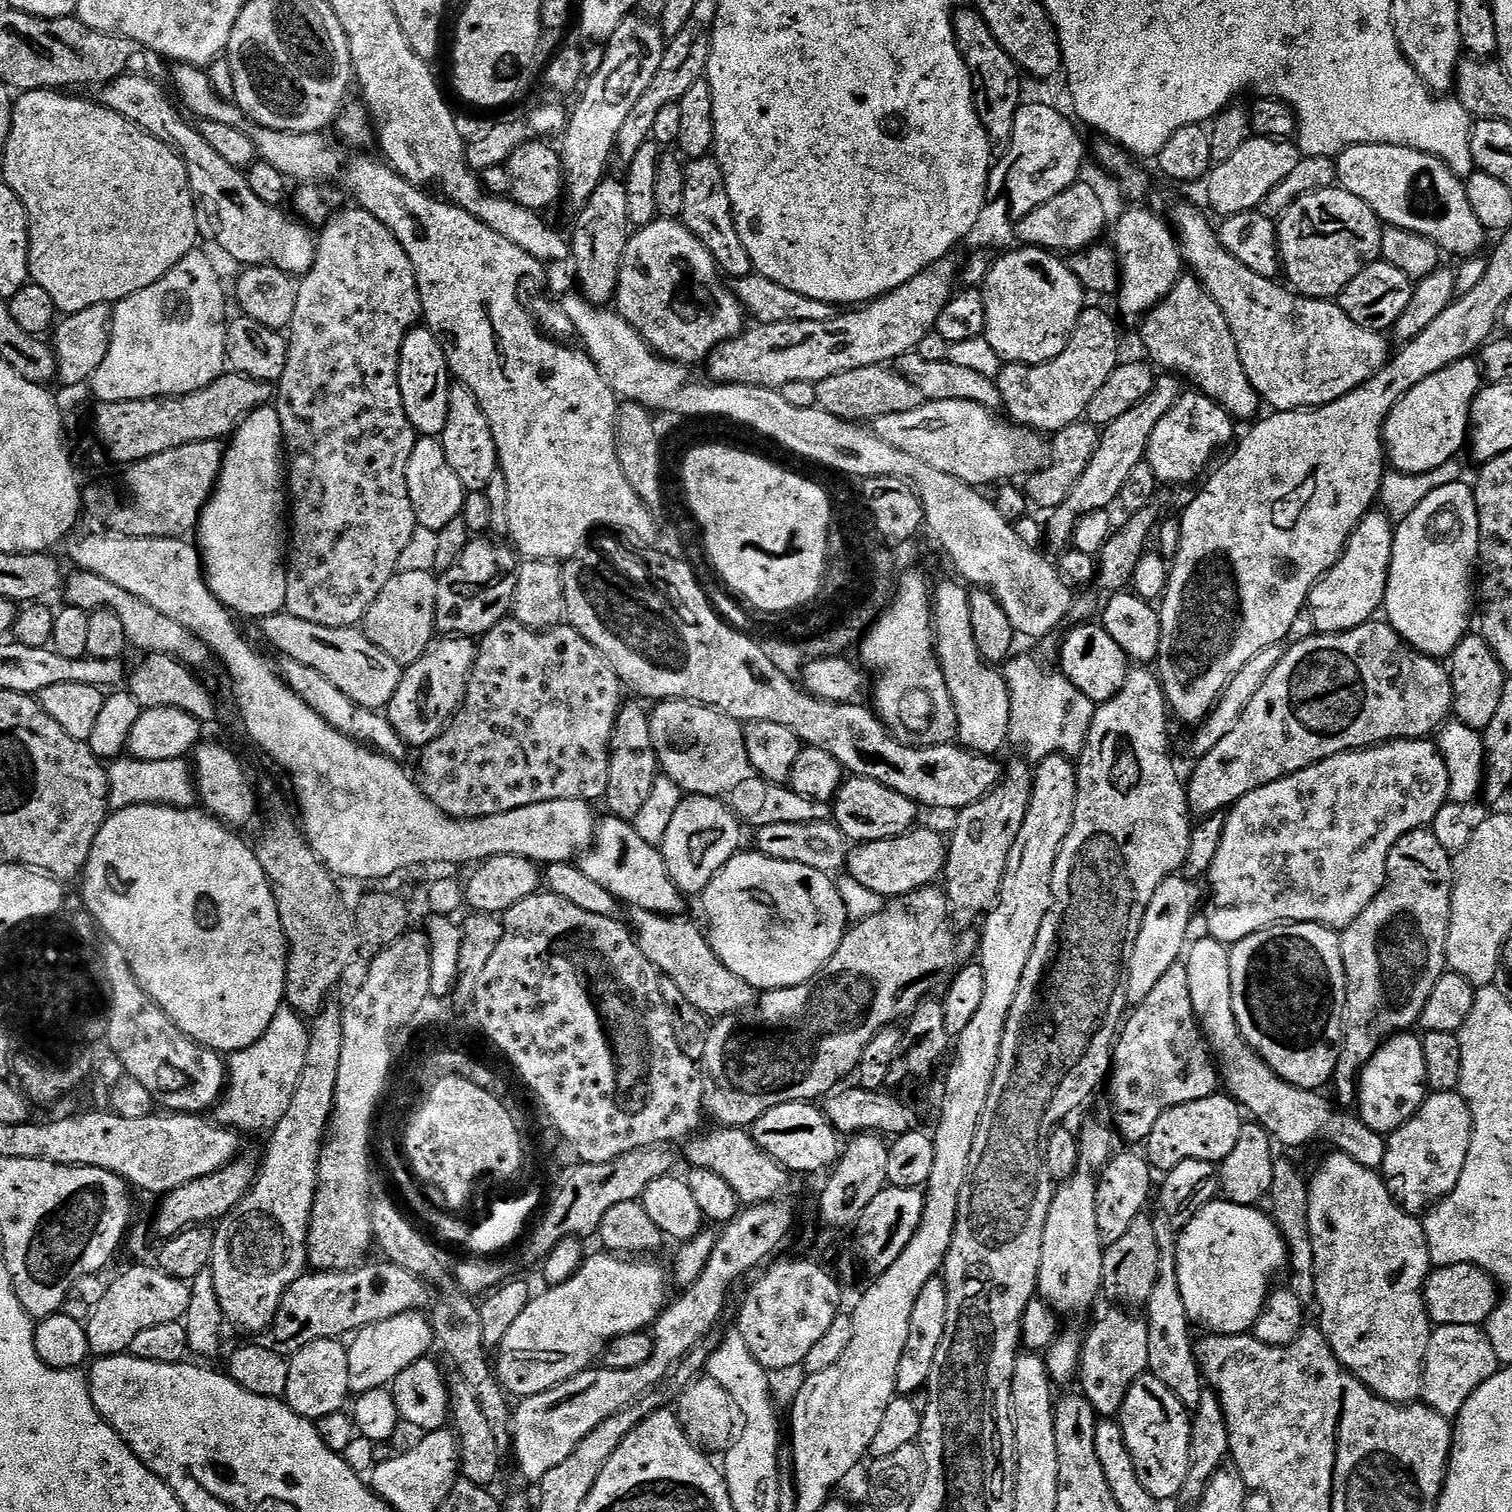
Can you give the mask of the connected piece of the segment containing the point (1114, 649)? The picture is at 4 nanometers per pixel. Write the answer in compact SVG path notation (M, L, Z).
M1084 622L1073 628L1076 629L1065 638L1060 648L1059 671L1096 706L1105 704L1119 694L1120 687L1126 682L1130 671L1128 656L1099 623Z

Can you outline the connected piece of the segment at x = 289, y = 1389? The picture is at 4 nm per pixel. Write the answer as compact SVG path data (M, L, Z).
M339 1339L315 1340L291 1353L283 1394L286 1403L302 1418L313 1422L321 1420L326 1414L341 1411L350 1400L347 1354L347 1347Z

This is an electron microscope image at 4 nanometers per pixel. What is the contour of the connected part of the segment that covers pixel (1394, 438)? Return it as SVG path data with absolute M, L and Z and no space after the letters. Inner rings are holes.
M1472 358L1432 372L1412 387L1391 408L1384 422L1384 449L1389 465L1397 472L1428 473L1459 457L1470 430L1470 405L1481 387L1482 369Z

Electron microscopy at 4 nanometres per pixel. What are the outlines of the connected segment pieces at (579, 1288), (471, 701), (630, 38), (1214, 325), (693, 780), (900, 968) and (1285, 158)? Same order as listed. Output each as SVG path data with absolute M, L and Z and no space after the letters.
M603 1254L604 1256L592 1256L583 1261L580 1267L576 1269L568 1280L562 1282L561 1284L553 1284L551 1286L545 1287L544 1293L541 1296L538 1294L533 1295L529 1304L522 1314L518 1315L515 1319L514 1324L510 1326L506 1332L506 1336L502 1338L501 1344L498 1347L498 1354L500 1357L494 1360L494 1372L498 1377L501 1384L504 1385L505 1389L513 1397L523 1398L525 1396L542 1394L543 1391L548 1391L552 1387L562 1383L566 1377L569 1375L570 1370L568 1370L568 1360L572 1360L573 1373L582 1372L586 1368L593 1367L596 1355L603 1353L606 1346L612 1343L612 1340L618 1338L620 1335L630 1334L631 1332L643 1332L645 1330L651 1329L652 1325L655 1324L656 1319L660 1317L660 1313L664 1311L666 1307L666 1299L664 1300L664 1280L666 1284L666 1272L659 1268L656 1264L651 1264L651 1259L648 1258L621 1258L616 1254Z
M505 618L499 620L495 626L479 637L478 647L476 650L476 661L472 664L472 673L468 675L468 688L464 691L464 702L456 710L455 716L448 721L448 727L440 733L439 736L435 736L433 740L426 745L425 748L419 749L418 756L420 756L420 776L418 775L418 783L420 788L424 792L425 798L430 802L434 802L434 806L438 806L438 810L442 810L446 815L453 816L459 820L473 820L474 818L482 818L483 816L493 816L494 814L502 814L503 812L509 812L510 810L518 810L522 806L534 806L538 802L550 802L551 800L586 800L589 802L603 801L606 794L606 778L608 777L608 743L612 737L612 731L614 730L614 722L616 716L620 712L620 706L622 703L622 685L618 674L610 666L610 662L598 649L594 646L590 646L590 642L586 642L586 638L582 638L582 634L578 634L578 630L574 630L571 624L567 622L561 622L550 628L534 629L522 626L522 622L513 620L511 618Z
M631 14L625 17L605 43L604 63L583 85L576 113L570 116L567 135L572 135L576 144L562 148L562 176L566 181L566 200L572 210L584 207L585 201L592 196L603 179L606 164L615 149L617 134L626 116L633 110L638 98L650 86L662 63L666 40L661 28Z
M1181 275L1168 296L1143 317L1142 323L1140 340L1148 351L1147 359L1157 369L1188 379L1193 389L1222 405L1231 419L1233 416L1236 420L1251 421L1257 415L1255 412L1262 408L1262 401L1254 386L1250 386L1246 370L1242 370L1226 314L1222 314L1218 302L1210 298L1195 276Z
M661 700L651 709L648 722L659 771L674 781L682 793L722 802L735 814L737 820L745 825L752 824L753 829L774 826L781 822L809 824L829 819L830 808L825 801L802 798L802 794L794 794L792 788L784 784L772 784L756 773L744 750L745 725L741 721L730 718L709 704L695 704L693 700Z
M929 886L919 888L913 892L907 892L904 896L889 899L878 913L857 919L845 931L838 950L829 958L828 963L821 968L814 978L810 978L804 984L790 986L789 988L773 988L759 993L758 1003L751 1014L737 1014L734 1016L721 1016L708 1029L706 1038L706 1054L699 1060L700 1070L704 1074L704 1110L709 1117L716 1119L717 1125L726 1128L747 1129L755 1124L756 1120L766 1110L770 1110L779 1104L794 1104L797 1102L816 1102L828 1095L841 1083L843 1076L848 1076L857 1071L863 1057L866 1046L876 1037L879 1032L897 1023L899 1016L907 1017L916 1011L920 1001L931 997L932 992L940 984L940 979L951 977L957 971L958 966L971 961L978 952L978 940L973 936L955 936L952 933L953 925L950 923L950 905L947 895L939 887Z
M1252 136L1242 142L1242 146L1230 158L1217 163L1212 171L1206 177L1208 184L1208 204L1217 212L1217 217L1233 216L1243 212L1251 212L1259 209L1267 195L1270 194L1274 187L1280 183L1298 166L1302 153L1292 140L1271 140L1265 136Z

